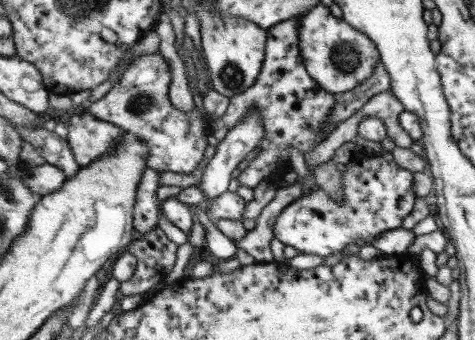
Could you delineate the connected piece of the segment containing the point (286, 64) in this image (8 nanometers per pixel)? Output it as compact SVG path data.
M297 16L297 19L286 20L268 30L265 67L257 84L232 99L222 118L226 130L230 131L249 116L250 108L256 106L262 112L262 124L266 135L258 143L257 148L260 148L261 152L237 177L240 185L253 190L266 180L277 183L284 178L284 171L290 170L291 166L290 148L300 151L306 158L306 154L314 153L318 146L329 138L322 130L329 124L330 112L337 106L338 96L321 88L306 69L301 50L302 18L303 16Z

